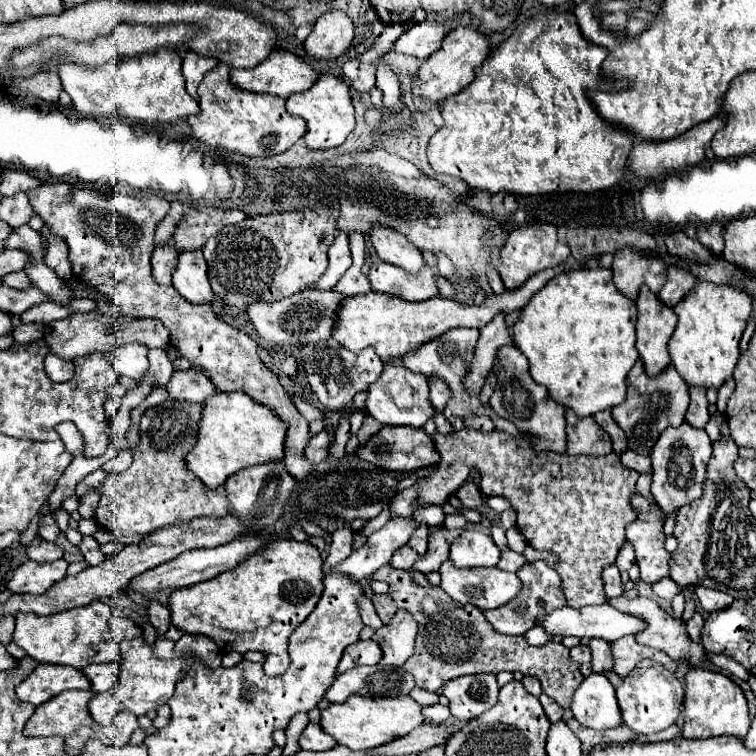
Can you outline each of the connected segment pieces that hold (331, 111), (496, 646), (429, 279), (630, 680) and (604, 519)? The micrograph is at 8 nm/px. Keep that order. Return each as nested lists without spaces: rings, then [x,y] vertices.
[[[320,75],[316,83],[302,93],[294,93],[286,99],[286,111],[290,115],[300,115],[306,121],[304,141],[310,149],[332,149],[346,141],[354,129],[354,107],[348,85],[334,75]]]
[[[390,563],[380,567],[372,579],[386,581],[390,591],[386,595],[374,595],[372,603],[380,619],[388,621],[398,609],[410,611],[420,623],[416,635],[414,655],[404,663],[404,669],[416,681],[416,687],[426,691],[438,691],[446,681],[460,675],[478,675],[478,673],[500,673],[520,671],[522,675],[532,675],[540,681],[542,691],[552,697],[560,707],[570,707],[576,687],[582,683],[580,665],[570,659],[570,651],[562,643],[546,643],[544,647],[532,647],[522,635],[510,637],[496,633],[490,623],[484,619],[482,609],[474,605],[454,603],[438,585],[432,585],[426,575],[410,569],[394,569]]]
[[[378,261],[368,271],[368,279],[370,279],[372,291],[388,293],[406,301],[426,301],[440,295],[436,287],[436,281],[438,281],[436,273],[430,267],[422,267],[418,275],[410,275],[400,267]]]
[[[644,659],[628,677],[624,677],[624,683],[616,689],[616,699],[624,725],[628,725],[636,735],[652,735],[676,723],[684,699],[684,689],[672,671],[664,669],[656,661]]]
[[[460,429],[452,431],[448,435],[434,433],[432,435],[436,451],[440,453],[440,463],[434,473],[430,473],[430,479],[418,479],[412,487],[402,491],[394,503],[392,503],[392,517],[410,517],[416,507],[420,505],[442,505],[452,493],[462,487],[462,483],[468,477],[468,471],[476,467],[482,475],[482,491],[484,495],[502,495],[512,503],[512,509],[518,515],[516,529],[526,537],[528,545],[540,551],[550,551],[558,557],[558,569],[562,583],[562,593],[570,607],[584,607],[584,605],[598,605],[606,601],[604,585],[600,579],[600,573],[604,567],[612,565],[620,547],[626,541],[624,529],[628,523],[632,523],[636,517],[636,511],[630,503],[632,495],[636,493],[636,481],[638,473],[632,469],[626,469],[620,463],[620,457],[616,453],[604,455],[604,457],[592,457],[592,455],[556,455],[556,453],[542,453],[536,455],[528,437],[512,437],[502,431],[482,433],[476,429]]]

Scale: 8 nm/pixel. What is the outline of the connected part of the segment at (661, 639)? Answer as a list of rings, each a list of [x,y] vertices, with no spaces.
[[[618,597],[618,599],[608,599],[606,603],[612,603],[612,607],[618,609],[618,611],[622,611],[622,613],[638,615],[646,623],[646,631],[642,631],[642,633],[636,635],[636,641],[640,645],[660,649],[660,651],[668,653],[672,659],[682,659],[688,667],[700,667],[700,663],[706,659],[704,649],[688,637],[686,623],[682,619],[674,619],[672,615],[668,615],[664,609],[660,609],[660,605],[654,599],[646,599],[646,597],[636,597],[636,599]]]

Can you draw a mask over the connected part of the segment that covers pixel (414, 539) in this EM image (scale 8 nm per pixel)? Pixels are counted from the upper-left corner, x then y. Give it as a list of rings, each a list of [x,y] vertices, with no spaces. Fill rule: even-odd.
[[[420,525],[420,527],[414,531],[414,535],[410,537],[408,545],[410,545],[412,549],[416,549],[418,555],[424,555],[424,553],[426,553],[426,547],[428,547],[428,527],[426,527],[426,525]]]

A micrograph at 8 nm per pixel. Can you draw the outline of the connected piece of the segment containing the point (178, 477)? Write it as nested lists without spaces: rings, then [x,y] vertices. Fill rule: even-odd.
[[[166,399],[144,411],[140,421],[140,445],[134,463],[116,475],[108,475],[100,487],[102,499],[94,511],[94,521],[112,531],[118,545],[140,543],[144,537],[168,525],[182,525],[196,517],[226,517],[230,513],[224,487],[208,489],[192,471],[186,469],[186,451],[194,447],[202,403]]]

